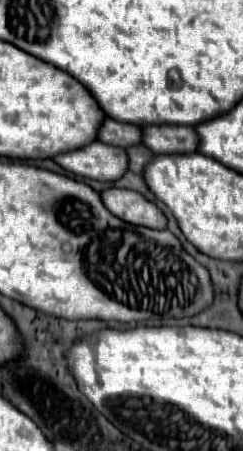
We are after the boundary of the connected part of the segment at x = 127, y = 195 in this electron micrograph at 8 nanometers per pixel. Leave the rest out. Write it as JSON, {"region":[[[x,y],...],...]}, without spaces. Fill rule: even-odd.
{"region":[[[111,187],[111,189],[103,191],[101,197],[103,197],[103,203],[107,205],[107,209],[127,223],[143,225],[143,227],[151,227],[151,229],[167,227],[167,217],[163,215],[163,211],[137,191]]]}

